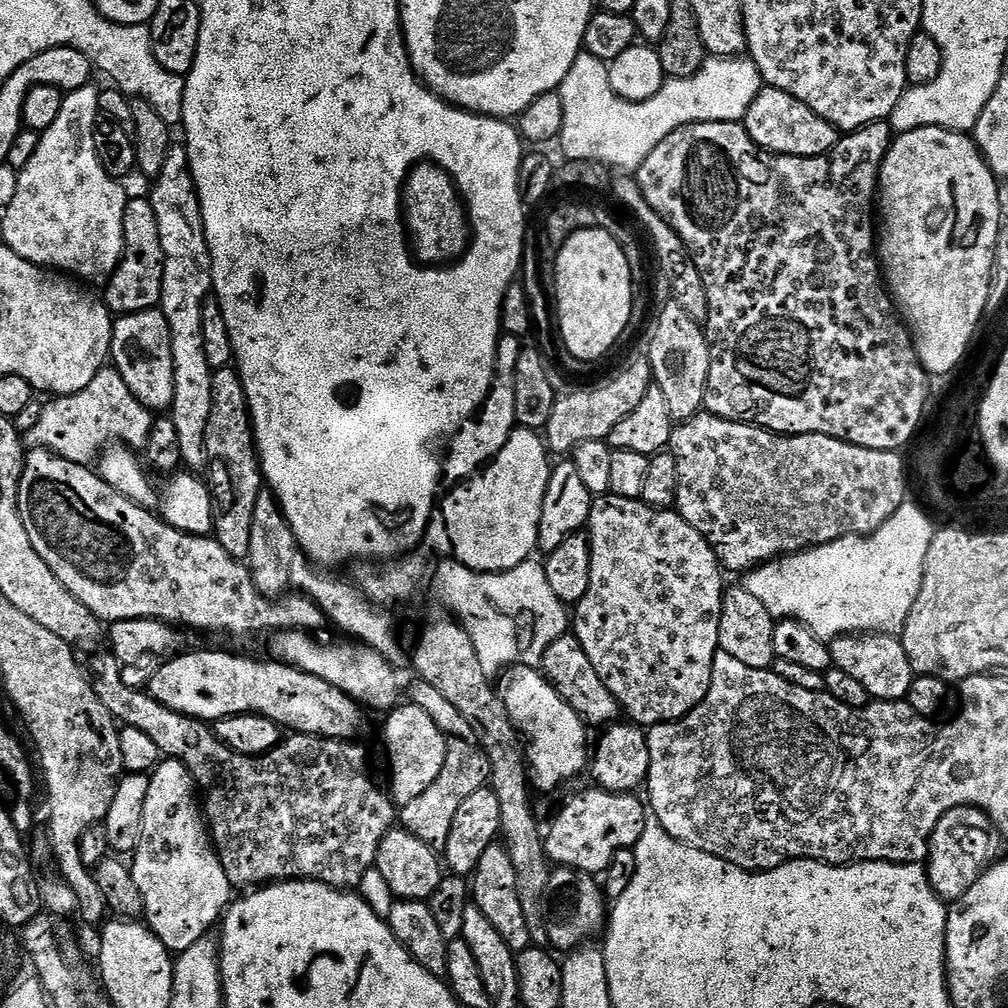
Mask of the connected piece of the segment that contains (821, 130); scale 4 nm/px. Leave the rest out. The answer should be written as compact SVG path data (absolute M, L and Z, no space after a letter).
M767 86L761 87L758 98L750 102L750 110L746 110L743 126L757 146L766 152L774 152L778 156L821 156L835 146L838 130L826 118L818 118L806 102L798 102L786 90L778 90Z

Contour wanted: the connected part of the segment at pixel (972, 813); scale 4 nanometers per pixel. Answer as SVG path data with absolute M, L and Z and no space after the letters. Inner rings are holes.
M955 808L938 822L926 849L928 881L936 895L945 902L962 898L983 873L992 852L994 829L988 815L979 808Z

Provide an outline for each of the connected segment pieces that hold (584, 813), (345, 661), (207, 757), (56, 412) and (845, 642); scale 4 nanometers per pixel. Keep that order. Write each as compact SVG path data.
M592 786L589 792L580 792L556 817L552 825L547 825L544 839L544 850L549 861L553 865L566 868L575 868L577 872L589 874L604 874L612 864L614 854L618 850L627 848L635 849L636 844L642 838L642 830L645 824L649 823L650 816L646 811L646 804L636 794L605 790L600 786Z
M286 628L283 632L273 632L267 637L268 652L273 661L288 664L299 672L314 674L322 682L330 682L342 690L351 700L368 708L391 710L397 707L396 676L394 666L382 654L359 642L343 644L340 640L315 640L313 633L298 628Z
M104 652L94 653L88 661L85 659L82 667L94 694L102 706L106 706L112 719L134 730L142 730L161 754L183 762L192 772L193 780L208 780L206 823L216 853L220 855L222 870L226 870L226 878L233 889L255 890L275 885L272 884L275 880L317 880L331 888L359 889L364 875L373 871L382 838L393 831L398 820L398 808L392 803L391 795L385 789L383 792L368 773L368 756L360 742L292 734L289 740L288 737L281 739L266 754L243 756L225 746L205 721L178 714L162 706L162 702L148 695L147 691L131 688L120 677L120 661Z
M115 367L101 368L98 374L91 379L90 385L74 395L53 397L49 401L43 405L36 425L25 433L24 442L27 447L45 448L75 464L89 465L110 443L123 443L134 450L142 450L149 440L150 426L154 422L153 413L134 398Z
M865 632L836 637L827 645L832 656L831 667L850 674L850 678L866 686L872 700L904 700L914 679L912 667L902 642L887 632Z

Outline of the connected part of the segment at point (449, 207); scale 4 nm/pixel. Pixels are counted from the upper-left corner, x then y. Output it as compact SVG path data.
M431 161L418 164L409 173L401 191L402 216L405 221L405 229L409 237L409 243L415 259L426 266L444 266L453 263L463 256L470 243L470 229L468 227L467 211L459 192L447 172L441 170Z

